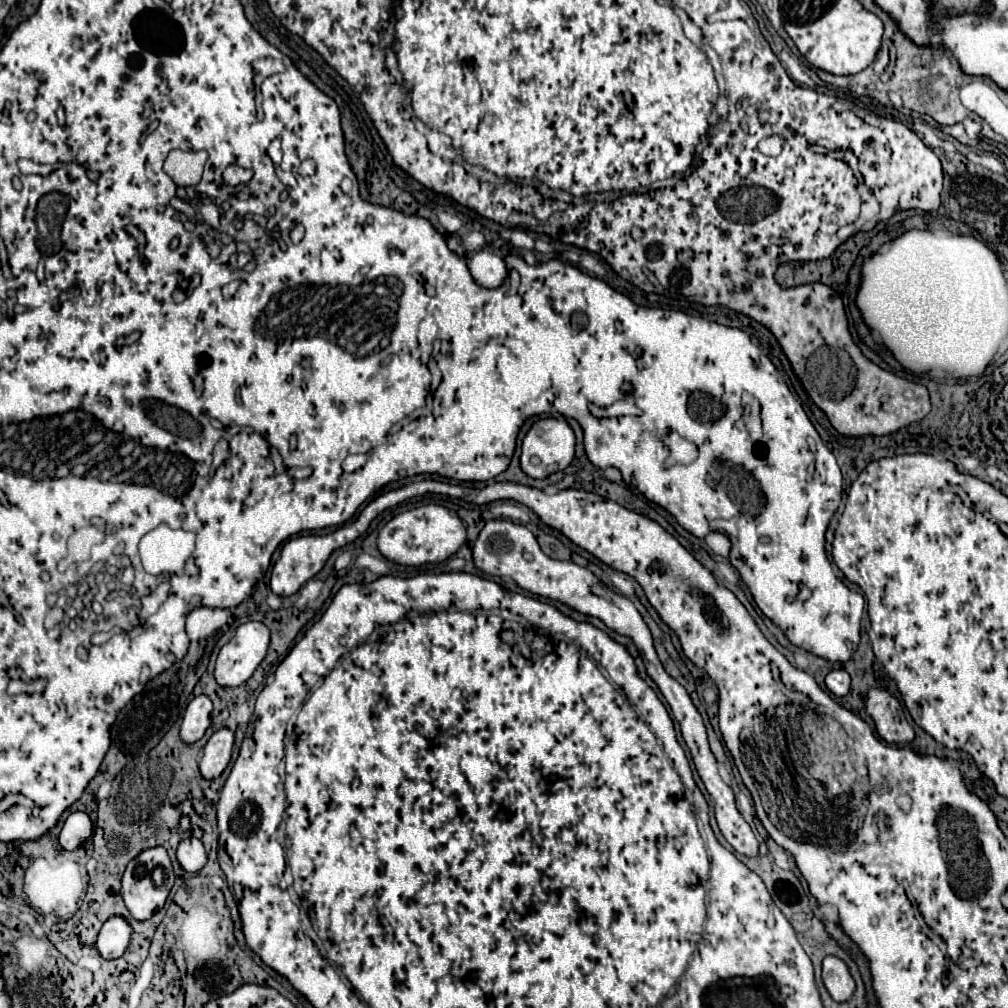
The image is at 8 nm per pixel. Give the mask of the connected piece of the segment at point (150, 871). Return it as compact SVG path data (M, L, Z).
M154 846L154 848L148 848L148 850L140 852L126 866L126 872L122 876L122 898L124 898L128 910L134 914L136 920L146 920L158 908L164 906L172 884L174 884L174 872L172 872L170 856L168 856L166 848Z

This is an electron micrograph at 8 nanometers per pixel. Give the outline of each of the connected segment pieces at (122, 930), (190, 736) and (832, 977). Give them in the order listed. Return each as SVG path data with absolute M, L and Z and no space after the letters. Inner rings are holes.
M116 914L104 922L104 926L98 934L96 948L108 960L120 958L130 944L130 936L132 936L132 926L128 924L128 920L124 916Z
M196 696L182 718L182 726L180 726L180 738L186 744L192 744L196 740L200 740L206 732L206 728L210 726L210 712L212 712L212 702L208 696Z
M826 956L824 958L822 978L824 978L824 984L830 992L830 996L836 1002L846 1002L854 994L854 988L856 988L854 978L852 978L846 962L840 960L838 956Z

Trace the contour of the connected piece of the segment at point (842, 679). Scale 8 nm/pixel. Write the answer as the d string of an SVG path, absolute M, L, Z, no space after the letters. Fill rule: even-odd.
M832 670L832 672L828 672L824 680L826 688L838 698L846 696L850 690L850 676L840 676L840 672L844 672L844 670Z

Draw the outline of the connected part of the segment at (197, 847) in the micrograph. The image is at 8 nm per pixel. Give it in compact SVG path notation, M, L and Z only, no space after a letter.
M186 838L180 842L176 858L186 872L198 872L206 864L206 850L198 838Z

